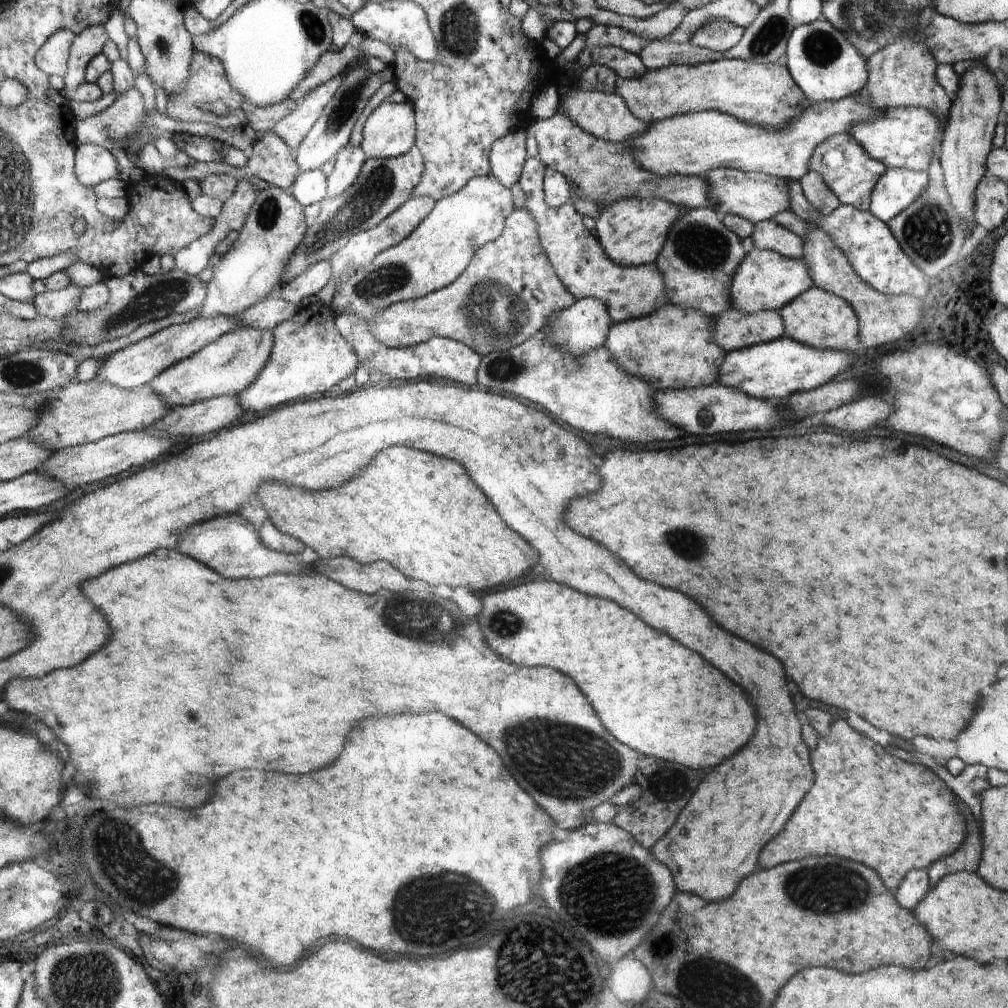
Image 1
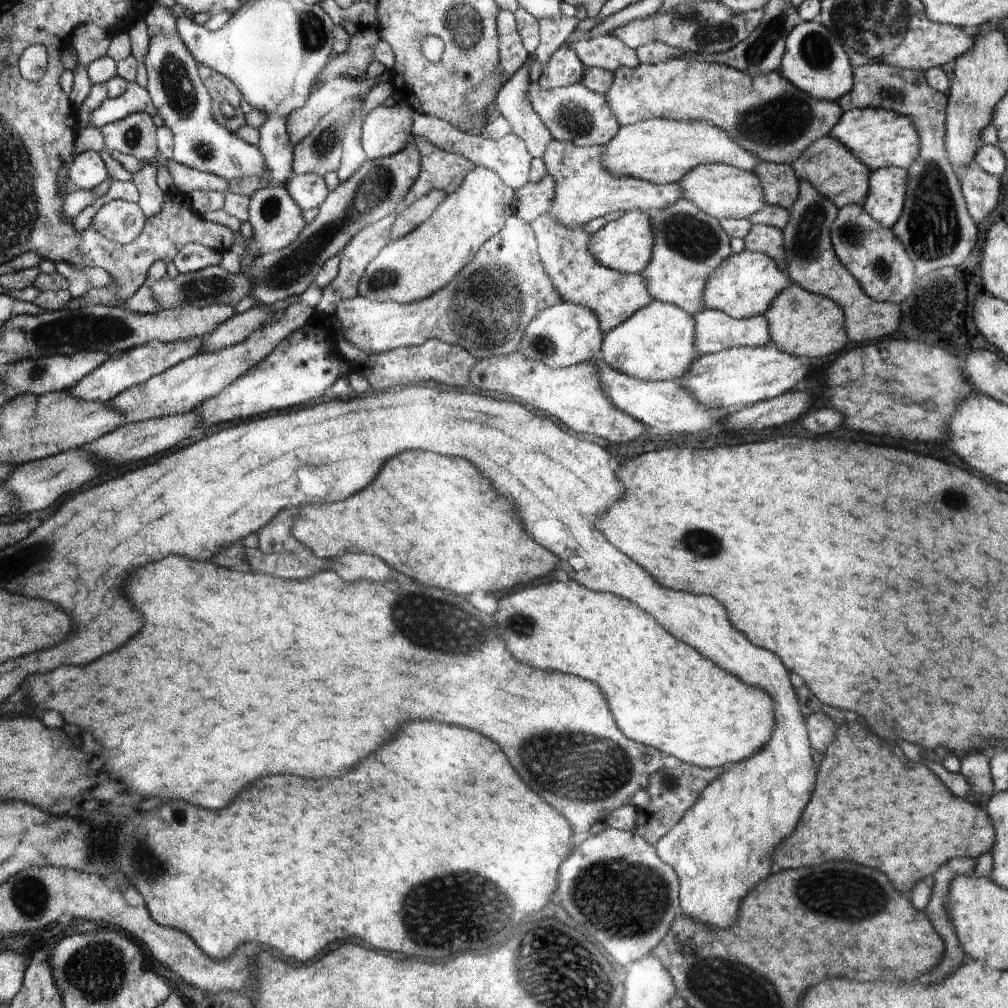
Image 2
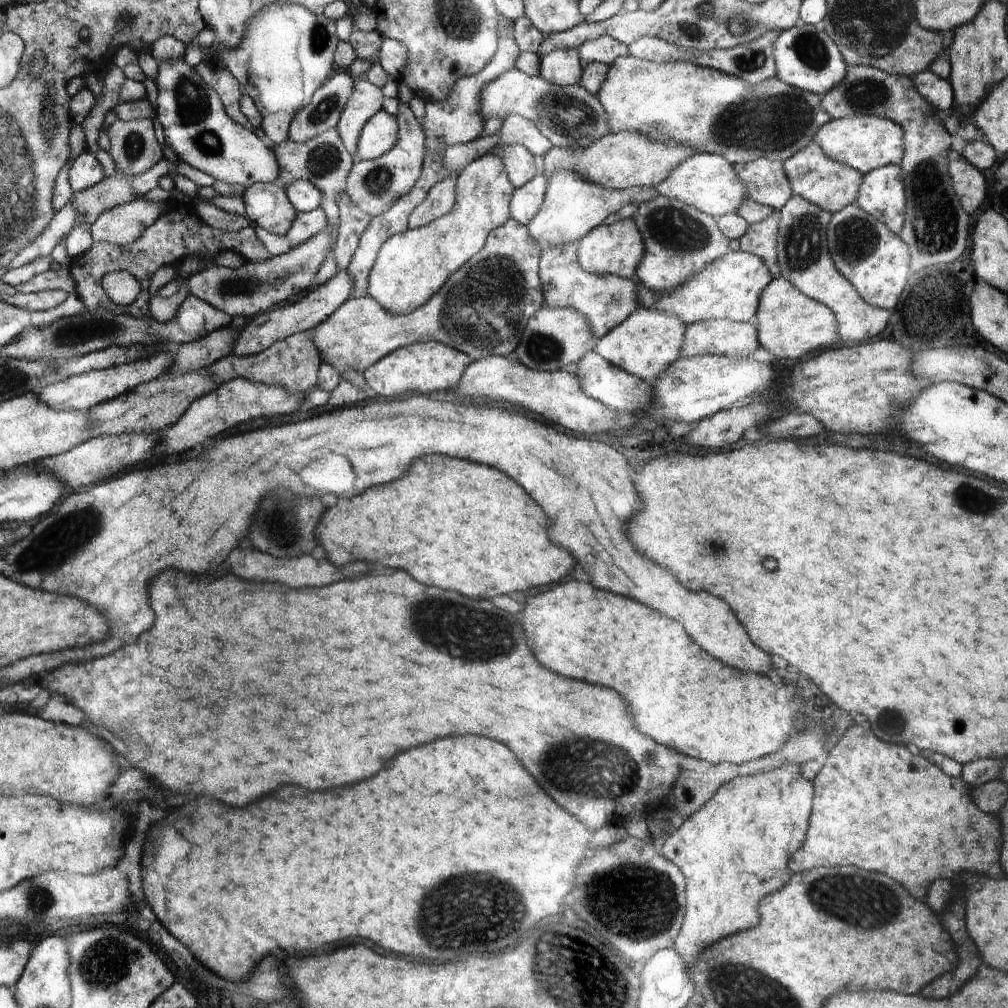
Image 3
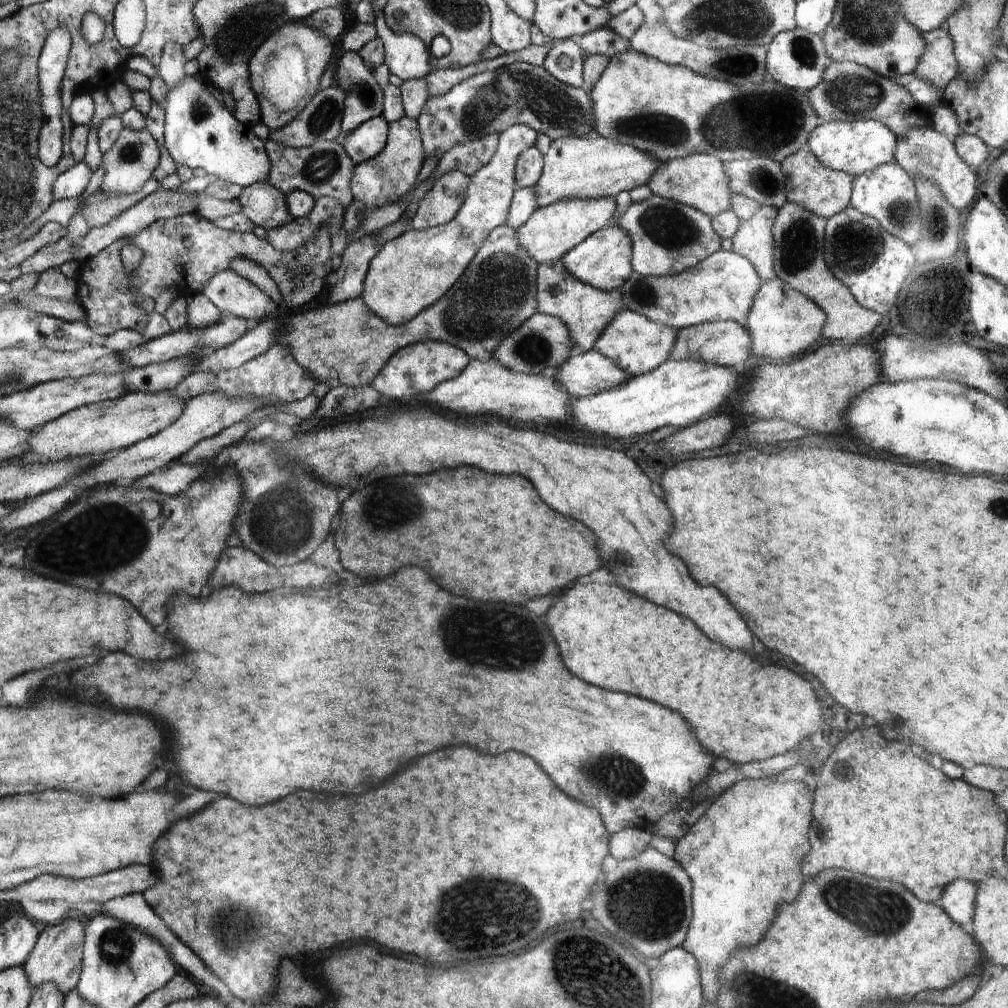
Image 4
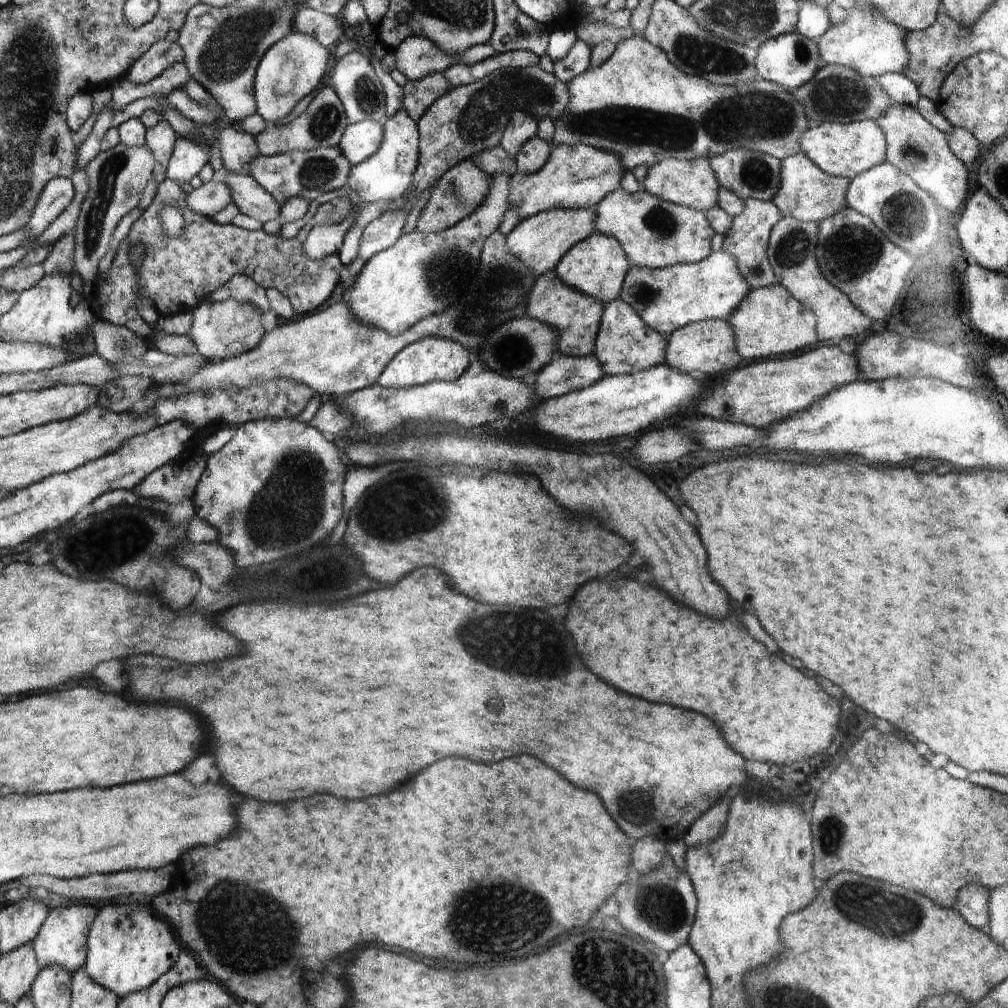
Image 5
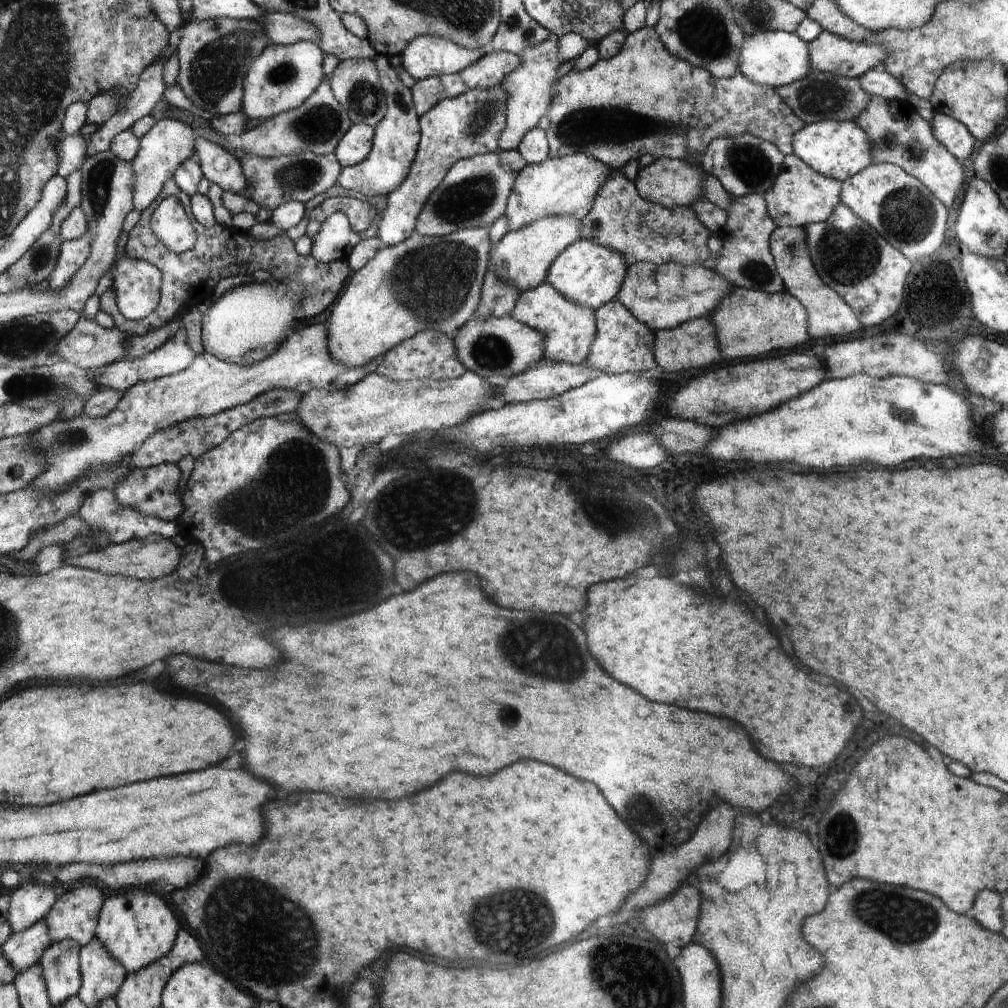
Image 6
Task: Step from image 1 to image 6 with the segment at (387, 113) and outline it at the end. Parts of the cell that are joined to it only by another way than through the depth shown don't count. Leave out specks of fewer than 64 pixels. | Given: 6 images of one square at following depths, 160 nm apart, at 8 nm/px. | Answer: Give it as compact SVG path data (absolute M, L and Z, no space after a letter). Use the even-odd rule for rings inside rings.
M366 123L352 124L334 152L341 166L349 167L362 162L371 152L374 138L375 127Z

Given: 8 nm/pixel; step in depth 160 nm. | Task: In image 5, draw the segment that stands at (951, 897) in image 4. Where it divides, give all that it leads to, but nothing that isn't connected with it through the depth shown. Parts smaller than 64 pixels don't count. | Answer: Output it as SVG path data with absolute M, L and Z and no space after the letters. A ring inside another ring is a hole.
M978 884L966 886L958 894L954 910L958 910L970 926L984 928L988 926L988 896L990 892Z

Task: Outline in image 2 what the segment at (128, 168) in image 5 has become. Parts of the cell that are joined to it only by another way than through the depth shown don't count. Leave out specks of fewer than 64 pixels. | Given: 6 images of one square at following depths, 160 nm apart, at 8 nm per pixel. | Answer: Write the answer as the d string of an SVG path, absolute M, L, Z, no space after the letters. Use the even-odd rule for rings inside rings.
M147 112L132 113L100 128L108 150L132 154L147 163L154 160L158 150L156 129L156 124Z

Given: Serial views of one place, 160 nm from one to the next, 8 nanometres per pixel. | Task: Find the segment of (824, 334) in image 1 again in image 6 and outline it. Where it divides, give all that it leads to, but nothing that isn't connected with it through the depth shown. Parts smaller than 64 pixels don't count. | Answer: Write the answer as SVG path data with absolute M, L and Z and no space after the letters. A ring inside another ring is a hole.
M734 287L723 298L722 305L712 314L718 331L719 346L726 359L732 362L766 356L776 350L792 350L808 342L810 316L803 303L787 290L768 294L764 291Z

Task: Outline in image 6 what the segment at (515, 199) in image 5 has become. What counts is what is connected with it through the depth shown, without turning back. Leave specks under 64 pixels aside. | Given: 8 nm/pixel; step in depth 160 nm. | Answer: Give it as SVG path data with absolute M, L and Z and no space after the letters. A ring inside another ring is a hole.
M576 153L551 159L540 164L526 165L517 174L516 182L508 198L506 213L509 231L519 231L544 217L565 215L581 221L591 212L596 193L607 180L611 169L599 159Z

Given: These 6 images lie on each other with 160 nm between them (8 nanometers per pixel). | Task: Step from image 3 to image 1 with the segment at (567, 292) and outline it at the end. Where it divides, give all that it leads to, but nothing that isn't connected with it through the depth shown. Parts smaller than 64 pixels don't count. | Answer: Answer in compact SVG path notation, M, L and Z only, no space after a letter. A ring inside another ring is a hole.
M528 155L519 178L520 188L526 194L525 206L538 226L539 242L554 266L555 273L559 275L563 285L575 295L576 300L588 297L600 299L607 306L612 323L648 316L670 303L667 300L663 274L655 263L627 267L612 262L599 239L585 229L582 223L584 216L578 213L572 204L558 208L547 205L546 197L542 195L544 175L543 162L538 157Z

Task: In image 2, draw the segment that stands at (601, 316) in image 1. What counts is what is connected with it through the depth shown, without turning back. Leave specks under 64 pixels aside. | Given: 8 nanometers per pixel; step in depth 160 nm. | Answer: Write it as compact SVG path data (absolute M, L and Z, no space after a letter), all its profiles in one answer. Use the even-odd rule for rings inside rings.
M558 301L540 312L527 326L526 336L518 350L529 359L547 363L551 367L569 367L600 359L603 333L599 319L588 307Z

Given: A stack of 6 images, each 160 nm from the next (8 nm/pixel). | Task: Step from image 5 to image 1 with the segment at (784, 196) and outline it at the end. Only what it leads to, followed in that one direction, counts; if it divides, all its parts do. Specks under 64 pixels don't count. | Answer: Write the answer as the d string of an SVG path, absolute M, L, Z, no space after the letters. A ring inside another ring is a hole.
M844 133L835 134L823 140L810 160L810 170L821 174L836 198L839 198L840 204L848 204L860 211L868 211L871 194L887 167L883 162L878 162L869 156L854 137Z

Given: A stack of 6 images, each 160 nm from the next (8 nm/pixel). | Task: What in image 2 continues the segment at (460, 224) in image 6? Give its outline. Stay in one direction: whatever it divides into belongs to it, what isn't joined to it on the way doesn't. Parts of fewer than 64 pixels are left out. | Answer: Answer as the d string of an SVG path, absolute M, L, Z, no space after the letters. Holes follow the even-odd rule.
M432 189L426 197L419 198L414 204L400 212L396 216L389 241L411 233L419 224L428 220L445 198L446 194L444 191Z

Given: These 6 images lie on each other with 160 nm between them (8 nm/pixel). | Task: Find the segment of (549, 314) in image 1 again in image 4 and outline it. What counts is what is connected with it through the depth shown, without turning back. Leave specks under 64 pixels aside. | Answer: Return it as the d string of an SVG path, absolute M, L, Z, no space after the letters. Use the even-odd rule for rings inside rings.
M499 226L496 234L484 242L484 250L480 250L480 258L468 265L468 274L460 278L460 282L444 296L440 297L430 308L424 309L412 321L404 325L392 326L375 315L360 298L351 301L324 304L306 312L294 313L285 319L285 324L277 325L275 343L288 348L295 363L300 365L318 383L324 382L328 388L344 385L357 387L370 385L384 365L398 350L422 341L440 341L460 347L472 359L487 361L495 354L500 341L513 330L522 326L524 321L538 312L538 283L536 282L536 266L538 263L524 250L515 234L518 232L511 226Z

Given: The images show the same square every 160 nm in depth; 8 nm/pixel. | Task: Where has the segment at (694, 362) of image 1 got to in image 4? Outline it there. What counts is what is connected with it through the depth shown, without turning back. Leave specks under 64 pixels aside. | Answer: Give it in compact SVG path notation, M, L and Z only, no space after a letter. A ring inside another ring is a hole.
M624 308L615 314L612 322L603 330L602 336L595 342L595 349L611 359L628 377L633 377L650 372L664 360L668 360L676 340L678 331L675 329L655 323L636 311Z

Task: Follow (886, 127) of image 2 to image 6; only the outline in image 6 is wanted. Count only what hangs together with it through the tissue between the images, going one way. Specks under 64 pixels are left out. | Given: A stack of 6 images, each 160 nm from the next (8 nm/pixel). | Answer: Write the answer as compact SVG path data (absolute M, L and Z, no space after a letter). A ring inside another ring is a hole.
M829 120L805 124L794 134L794 154L821 175L839 179L841 183L874 162L871 155L873 147L867 131L854 121Z

